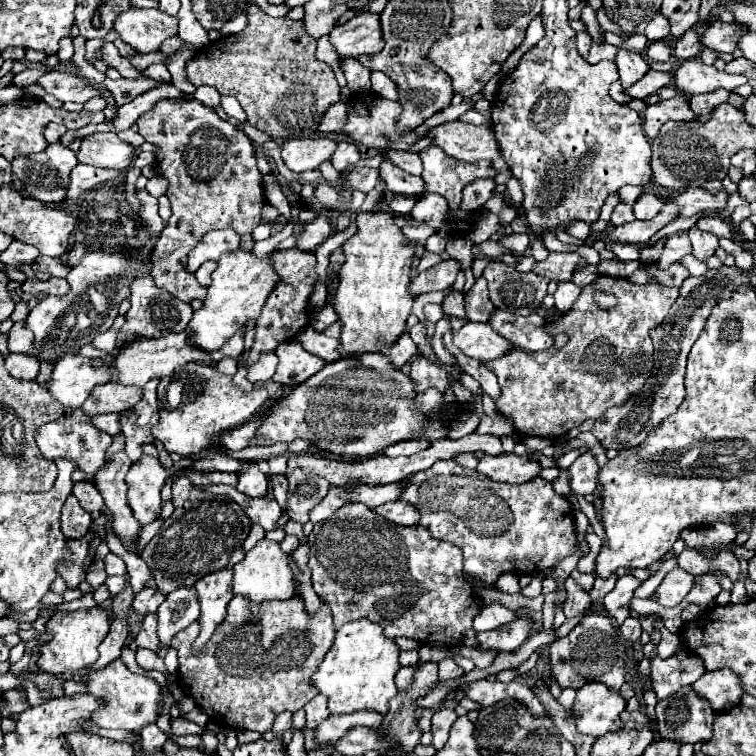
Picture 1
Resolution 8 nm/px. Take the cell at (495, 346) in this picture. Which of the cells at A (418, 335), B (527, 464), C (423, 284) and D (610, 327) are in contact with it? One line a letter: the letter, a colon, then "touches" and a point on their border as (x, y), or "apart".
A: apart
B: apart
C: apart
D: touches (499, 356)

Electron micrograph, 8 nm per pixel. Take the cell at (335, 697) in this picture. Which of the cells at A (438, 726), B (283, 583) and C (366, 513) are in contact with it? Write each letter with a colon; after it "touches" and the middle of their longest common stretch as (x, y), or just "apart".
A: apart
B: apart
C: touches (370, 621)

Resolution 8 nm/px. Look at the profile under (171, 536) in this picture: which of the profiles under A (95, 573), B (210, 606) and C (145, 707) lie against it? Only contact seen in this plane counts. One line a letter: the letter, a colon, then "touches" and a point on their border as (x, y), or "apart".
A: apart
B: touches (208, 573)
C: apart

